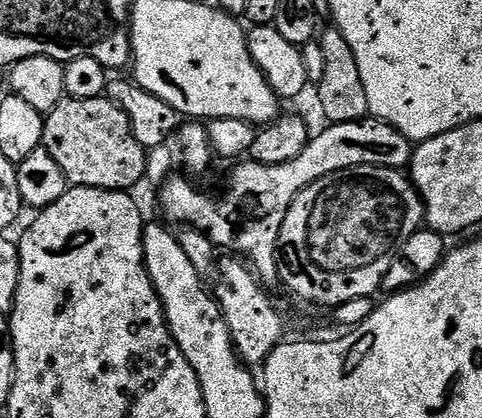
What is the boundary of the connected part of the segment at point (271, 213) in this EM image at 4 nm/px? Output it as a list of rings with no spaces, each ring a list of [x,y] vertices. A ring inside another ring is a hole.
[[[364,119],[353,123],[328,124],[326,128],[316,132],[305,151],[301,151],[297,159],[289,159],[289,163],[262,165],[247,159],[236,164],[239,166],[232,171],[231,182],[223,197],[214,197],[198,189],[187,177],[168,177],[162,182],[160,189],[163,190],[159,193],[159,205],[168,217],[166,220],[180,221],[180,226],[199,229],[215,244],[216,250],[228,249],[231,253],[252,257],[258,280],[267,287],[278,286],[281,281],[277,256],[281,223],[285,223],[285,215],[299,192],[317,183],[317,179],[325,179],[325,175],[333,175],[337,171],[362,165],[403,171],[411,164],[412,141],[389,123]]]

